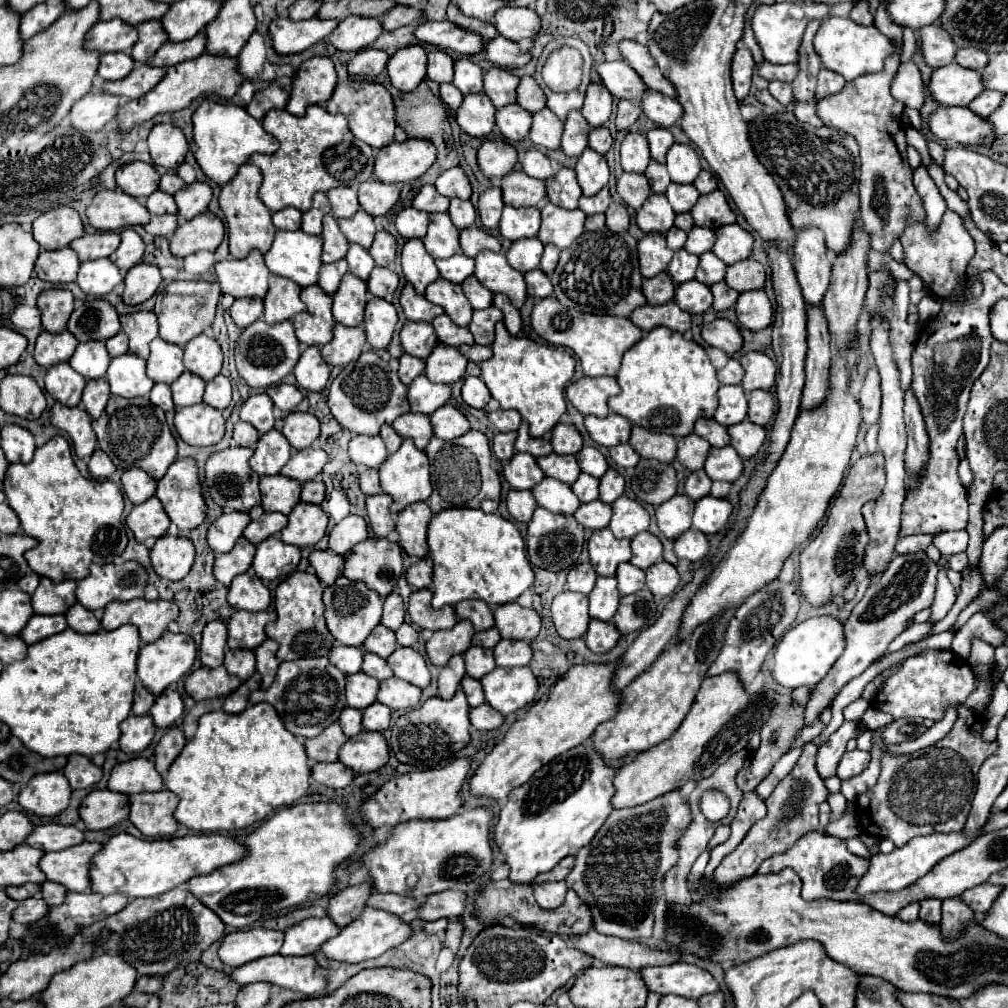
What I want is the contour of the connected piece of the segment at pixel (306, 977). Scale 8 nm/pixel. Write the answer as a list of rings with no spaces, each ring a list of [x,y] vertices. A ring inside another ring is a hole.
[[[268,955],[256,959],[254,963],[244,963],[230,971],[230,979],[234,983],[272,983],[284,989],[298,991],[302,995],[320,995],[326,987],[326,977],[314,975],[316,959],[310,957],[282,957],[282,955]]]

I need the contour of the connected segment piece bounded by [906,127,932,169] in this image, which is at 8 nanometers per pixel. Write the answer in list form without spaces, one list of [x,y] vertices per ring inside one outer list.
[[[908,127],[908,129],[906,129],[906,141],[908,141],[910,147],[914,147],[914,149],[920,153],[920,157],[922,157],[922,167],[928,169],[932,157],[930,157],[930,151],[928,151],[928,143],[926,143],[926,139],[920,135],[920,131],[916,131],[914,127]]]

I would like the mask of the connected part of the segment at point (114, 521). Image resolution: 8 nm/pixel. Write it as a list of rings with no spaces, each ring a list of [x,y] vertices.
[[[56,435],[36,449],[30,463],[10,465],[4,479],[8,505],[16,511],[26,535],[38,539],[38,547],[26,551],[32,571],[48,579],[80,581],[92,563],[114,563],[126,549],[126,525],[122,521],[124,497],[110,479],[86,479],[72,459],[70,443]]]

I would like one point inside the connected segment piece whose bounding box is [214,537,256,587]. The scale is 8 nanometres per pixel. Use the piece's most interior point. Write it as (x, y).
(226, 567)

